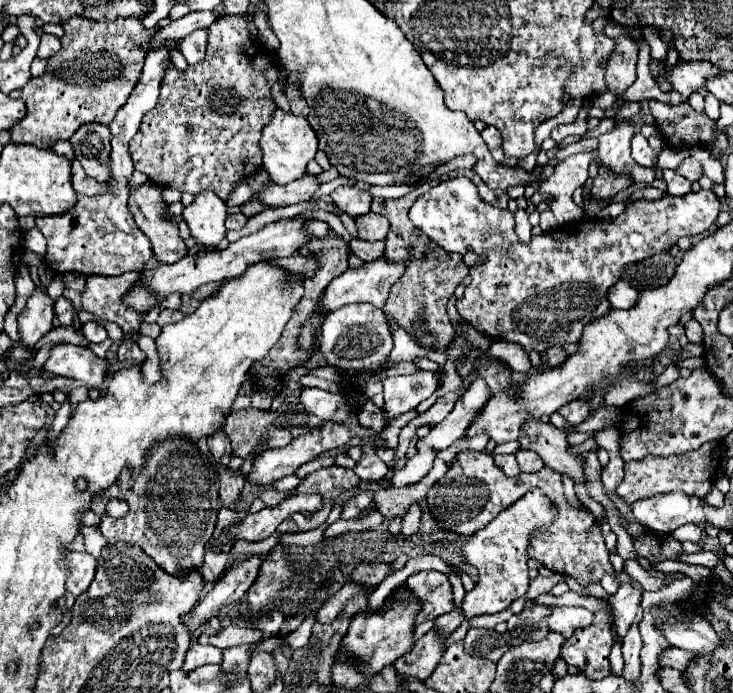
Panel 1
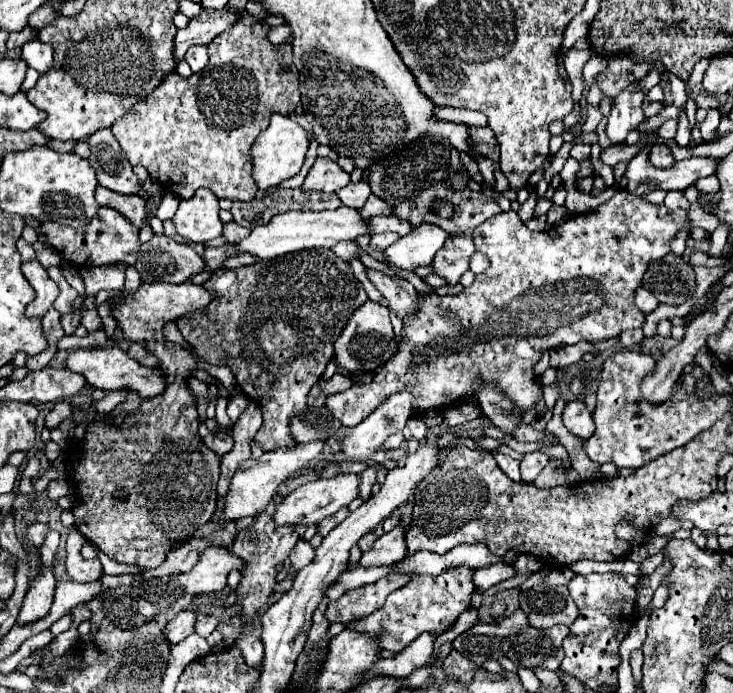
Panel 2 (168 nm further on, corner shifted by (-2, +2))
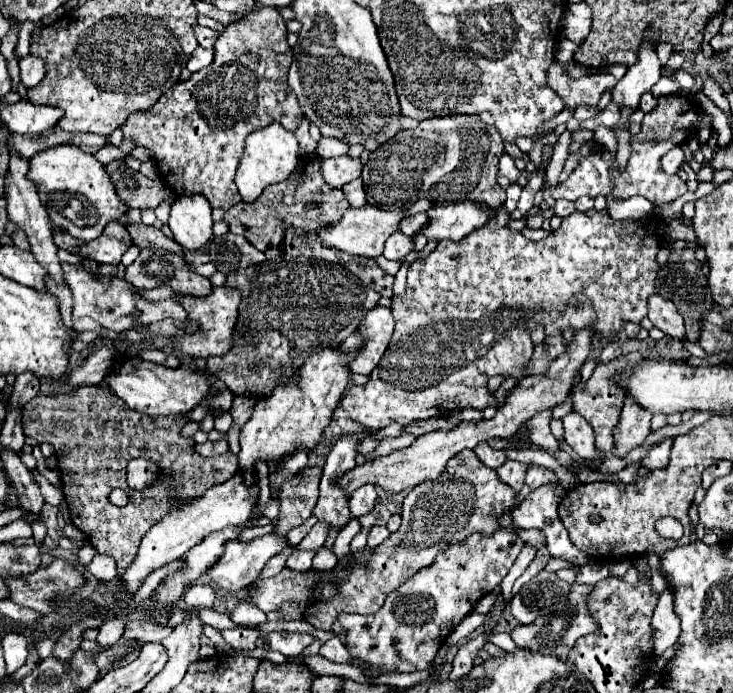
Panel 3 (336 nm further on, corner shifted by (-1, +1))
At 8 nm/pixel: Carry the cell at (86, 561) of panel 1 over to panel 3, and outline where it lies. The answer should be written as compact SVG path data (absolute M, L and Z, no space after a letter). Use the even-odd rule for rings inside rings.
M96 555L92 563L86 567L98 581L112 581L116 573L116 561L110 555Z

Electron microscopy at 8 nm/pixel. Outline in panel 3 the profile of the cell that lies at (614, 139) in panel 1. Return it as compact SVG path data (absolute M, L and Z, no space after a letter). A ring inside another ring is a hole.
M642 41L638 47L638 61L628 67L626 75L616 83L612 91L612 101L628 107L638 107L638 101L642 93L650 91L654 83L662 77L662 63L656 57L656 43L654 41Z

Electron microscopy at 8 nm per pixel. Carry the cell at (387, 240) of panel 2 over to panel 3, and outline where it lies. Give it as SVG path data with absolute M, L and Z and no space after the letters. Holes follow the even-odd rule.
M394 233L388 237L386 241L386 247L384 247L384 257L386 259L394 259L394 261L400 261L404 259L408 253L414 251L414 241L406 235L400 235L400 233Z

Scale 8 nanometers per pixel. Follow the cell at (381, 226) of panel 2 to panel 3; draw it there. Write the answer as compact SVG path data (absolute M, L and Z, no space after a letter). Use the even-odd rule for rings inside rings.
M416 213L416 215L406 217L406 219L402 221L400 233L412 237L412 235L416 235L422 227L426 227L426 223L428 223L428 213Z

